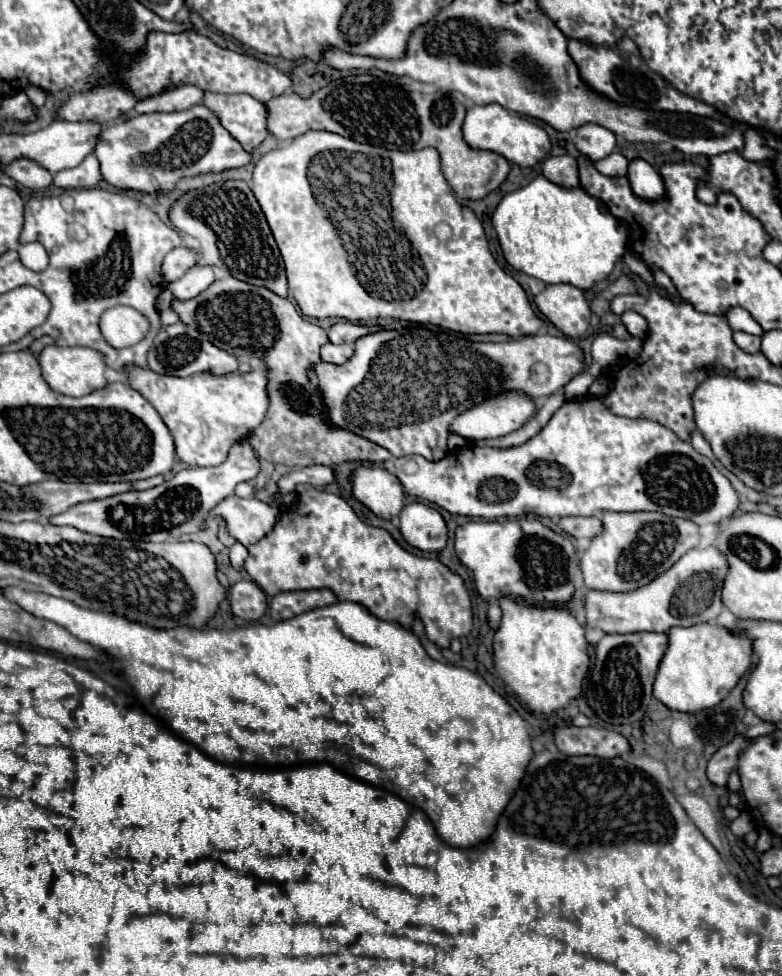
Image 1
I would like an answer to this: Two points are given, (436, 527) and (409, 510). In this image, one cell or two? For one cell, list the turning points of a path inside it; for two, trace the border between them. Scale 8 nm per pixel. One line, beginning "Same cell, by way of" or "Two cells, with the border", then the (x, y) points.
Same cell, by way of (424, 521)

